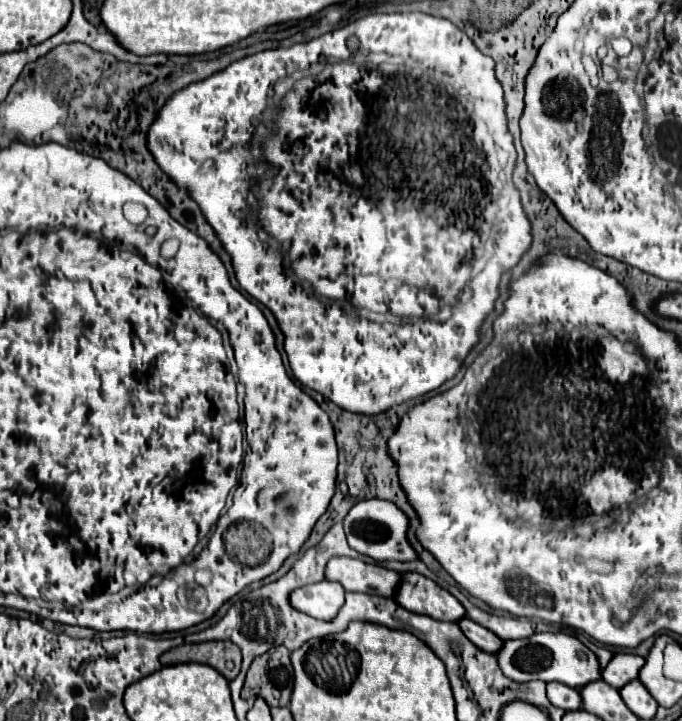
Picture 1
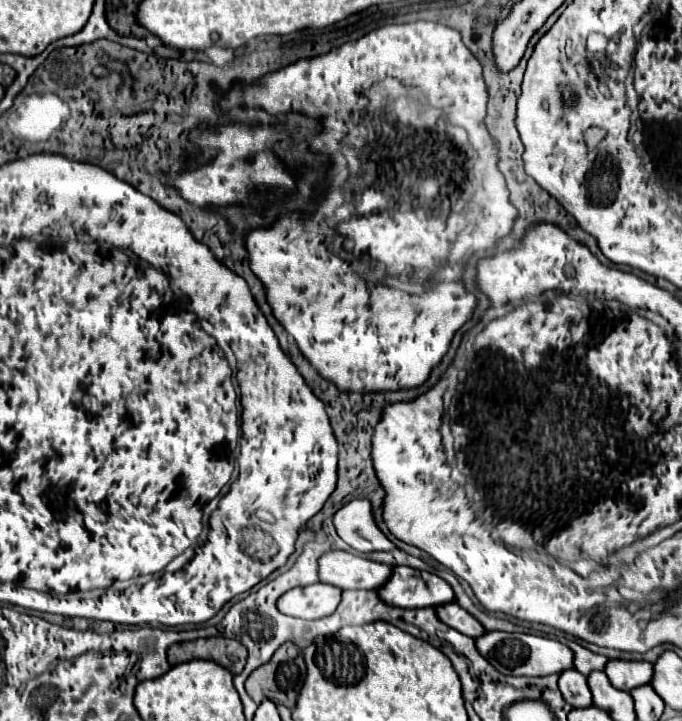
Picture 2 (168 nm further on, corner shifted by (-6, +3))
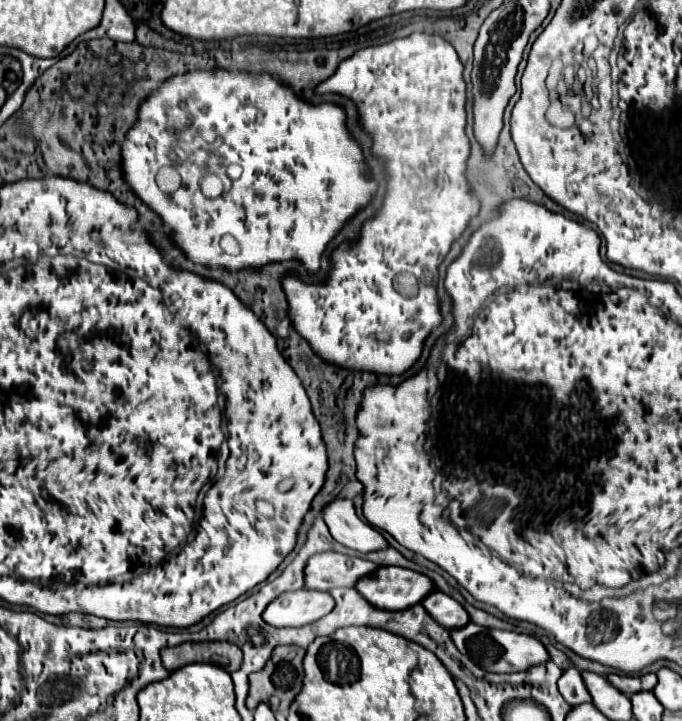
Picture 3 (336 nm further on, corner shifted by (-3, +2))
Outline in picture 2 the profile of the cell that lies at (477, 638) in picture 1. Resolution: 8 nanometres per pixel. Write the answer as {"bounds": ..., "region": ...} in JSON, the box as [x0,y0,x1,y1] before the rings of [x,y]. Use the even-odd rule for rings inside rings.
{"bounds":[436,603,486,639],"region":[[[448,603],[448,605],[444,605],[444,607],[436,607],[436,613],[438,613],[438,617],[440,617],[446,625],[454,627],[456,631],[460,631],[460,633],[464,633],[464,635],[468,635],[468,637],[472,637],[472,639],[478,639],[480,635],[486,633],[486,629],[478,623],[478,619],[474,619],[474,617],[472,617],[466,609],[462,609],[458,603]]]}

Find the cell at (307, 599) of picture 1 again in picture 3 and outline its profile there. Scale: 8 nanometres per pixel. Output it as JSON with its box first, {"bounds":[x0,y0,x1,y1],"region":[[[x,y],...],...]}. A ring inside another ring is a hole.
{"bounds":[263,590,333,628],"region":[[[295,590],[283,592],[263,612],[263,620],[275,628],[297,628],[319,620],[333,610],[333,598],[329,592],[317,590]]]}

